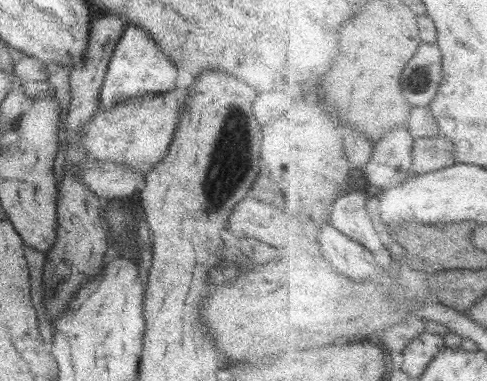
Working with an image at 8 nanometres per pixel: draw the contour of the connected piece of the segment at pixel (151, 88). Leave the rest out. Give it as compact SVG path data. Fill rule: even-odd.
M129 25L119 37L118 44L107 64L104 82L100 89L100 107L112 108L128 99L168 92L175 88L176 65L162 52L156 41L136 25Z

